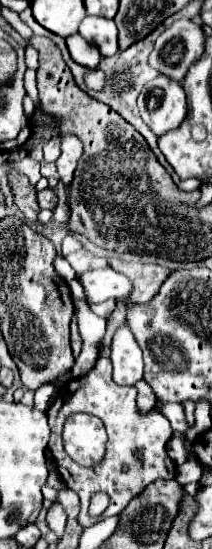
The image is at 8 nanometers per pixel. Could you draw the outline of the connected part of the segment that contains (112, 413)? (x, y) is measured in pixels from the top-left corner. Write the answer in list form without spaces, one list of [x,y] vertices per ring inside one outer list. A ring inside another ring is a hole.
[[[99,358],[97,360],[97,364],[95,364],[95,368],[91,370],[91,372],[87,372],[83,378],[77,378],[77,380],[69,380],[67,384],[63,384],[63,388],[57,392],[57,396],[55,396],[55,400],[51,402],[51,406],[49,406],[49,410],[47,410],[47,416],[49,416],[49,426],[51,426],[51,438],[49,438],[49,450],[51,450],[51,456],[53,456],[53,460],[55,460],[55,466],[57,466],[57,472],[61,474],[61,478],[65,478],[65,484],[67,484],[67,488],[71,488],[71,490],[75,490],[77,494],[79,494],[79,498],[81,498],[81,514],[79,514],[79,524],[81,526],[93,526],[101,516],[115,516],[115,514],[119,514],[139,492],[143,492],[145,490],[145,486],[149,486],[151,482],[155,482],[157,478],[165,478],[165,480],[169,480],[169,478],[175,478],[175,464],[167,458],[167,452],[165,452],[165,444],[169,442],[169,438],[171,438],[171,434],[173,434],[173,430],[171,430],[171,426],[169,426],[169,420],[163,416],[163,414],[159,414],[157,410],[151,410],[147,416],[143,416],[143,442],[127,442],[129,438],[135,438],[137,434],[139,434],[139,428],[141,428],[141,414],[137,412],[137,404],[135,404],[135,396],[137,396],[137,388],[133,388],[133,386],[119,386],[119,384],[115,384],[113,382],[113,378],[111,378],[111,360],[109,358]],[[71,386],[77,386],[75,388],[75,392],[71,392],[71,394],[63,394],[63,388],[67,390],[67,388],[71,388]],[[75,412],[85,412],[85,414],[93,414],[93,416],[97,416],[97,418],[101,418],[101,422],[105,424],[105,428],[107,428],[107,452],[105,452],[105,458],[101,460],[101,464],[97,464],[97,466],[89,466],[89,468],[85,468],[85,466],[77,466],[67,454],[63,454],[63,448],[61,448],[61,424],[63,424],[63,418],[67,418],[69,414],[75,414]],[[95,492],[105,492],[107,496],[109,496],[109,508],[101,514],[101,516],[97,516],[97,518],[93,518],[93,516],[89,516],[89,498],[95,494]]]

